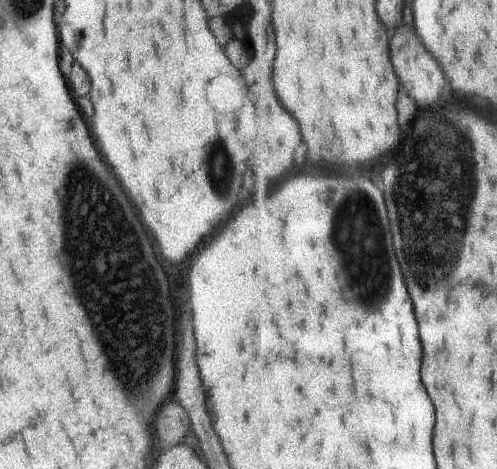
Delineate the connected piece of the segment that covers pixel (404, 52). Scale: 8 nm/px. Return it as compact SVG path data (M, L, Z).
M408 24L394 32L394 64L398 66L398 76L402 78L406 90L418 100L418 104L428 108L428 106L440 102L442 90L446 86L444 68L438 64L434 54L426 48L426 44L420 38L420 34L416 32L416 28L412 28Z

